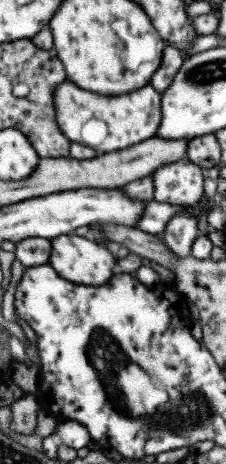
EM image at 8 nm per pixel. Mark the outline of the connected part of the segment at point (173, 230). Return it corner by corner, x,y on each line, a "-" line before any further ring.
181,205
186,209
175,215
163,230
163,242
169,246
171,252
177,258
185,258
190,256
192,246
195,240
200,236
200,231
197,230
197,221
199,217
188,213
188,209
194,205

